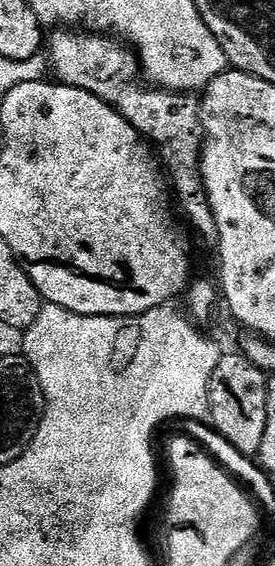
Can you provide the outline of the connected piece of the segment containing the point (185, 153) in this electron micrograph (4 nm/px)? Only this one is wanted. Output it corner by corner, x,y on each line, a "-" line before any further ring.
54,30
51,32
54,33
51,36
49,33
48,36
48,68
53,79
59,84
76,86
80,90
88,90
92,94
96,94
104,102
112,105
141,134
143,140
153,145
165,175
168,177
169,187
176,197
177,207
178,204
182,207
187,222
204,239
213,241
217,237
218,231
216,230
216,218
212,214
212,206
208,202
208,194
202,186
202,142
204,137
202,134
202,106
199,97
189,92
168,92
153,86
142,88
140,65
134,49
113,35
99,34
89,30

